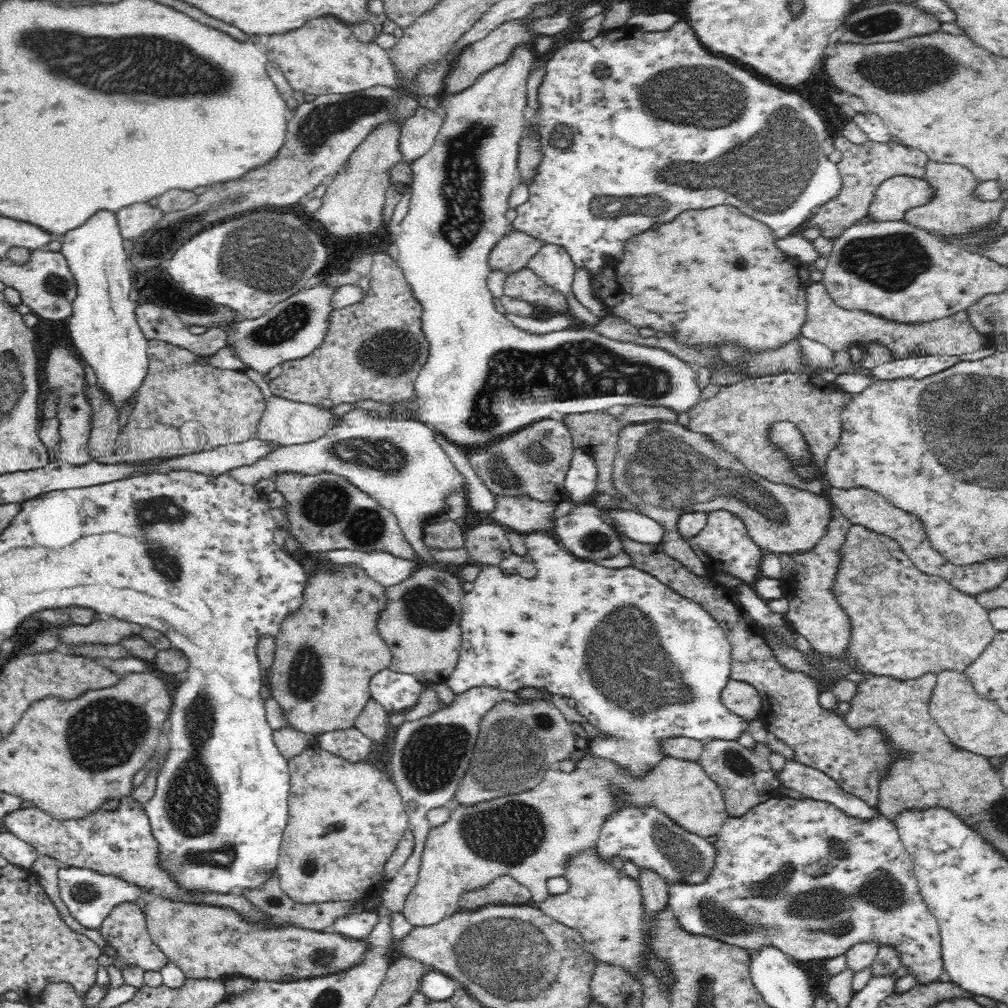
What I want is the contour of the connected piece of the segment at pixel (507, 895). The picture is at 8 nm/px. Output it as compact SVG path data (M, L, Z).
M508 875L496 876L488 884L462 891L459 896L459 906L464 910L494 903L522 905L528 902L528 890Z

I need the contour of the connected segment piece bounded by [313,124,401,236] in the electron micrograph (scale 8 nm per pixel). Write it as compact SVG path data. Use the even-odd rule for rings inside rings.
M382 126L368 140L362 144L347 160L348 170L330 182L328 192L322 198L322 207L313 214L317 222L324 226L322 230L330 230L338 236L357 236L359 234L372 234L382 226L382 206L384 206L384 193L390 186L389 173L393 164L401 162L397 154L397 140L400 126Z

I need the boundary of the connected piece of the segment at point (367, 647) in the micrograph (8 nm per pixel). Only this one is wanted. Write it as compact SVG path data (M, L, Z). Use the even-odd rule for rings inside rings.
M352 570L352 572L332 572L332 574L314 574L308 578L308 586L306 588L306 593L304 594L304 604L302 604L302 610L294 616L294 618L289 618L284 620L282 628L280 628L280 634L276 636L276 655L274 659L274 666L272 666L269 676L269 684L272 692L272 698L276 699L282 708L284 708L284 713L286 713L286 718L290 721L290 724L295 729L302 732L312 733L317 736L319 734L324 734L325 732L330 732L333 730L352 728L358 713L364 708L367 700L371 697L368 690L369 676L372 673L378 672L383 668L386 668L390 664L391 652L389 648L381 640L380 635L377 633L377 623L380 618L380 612L384 612L390 604L390 595L388 595L388 589L377 583L375 580L366 576L364 572L360 570Z

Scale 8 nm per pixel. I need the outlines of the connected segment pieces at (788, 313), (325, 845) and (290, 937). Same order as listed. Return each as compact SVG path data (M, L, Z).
M731 204L712 205L701 209L684 209L671 219L658 223L656 228L642 228L642 232L632 233L621 242L619 256L614 258L614 262L607 262L601 269L590 274L590 292L604 306L611 318L628 322L632 327L648 327L652 332L664 334L665 338L673 340L676 344L681 344L685 348L691 348L708 355L715 355L722 352L724 348L741 352L741 354L762 354L762 352L772 352L784 348L788 342L796 340L801 335L802 328L808 318L807 288L811 285L809 273L803 262L796 257L788 256L778 246L778 237L774 235L774 227L768 225L750 215L744 213L739 208Z
M312 744L289 760L289 816L277 870L282 888L304 903L371 899L382 890L386 864L410 827L393 780L367 758L351 761Z
M156 898L144 906L147 929L154 944L161 948L169 962L180 965L186 977L191 979L230 979L245 976L253 980L279 979L284 973L298 973L302 978L323 977L352 969L372 954L368 937L352 937L346 933L316 932L289 925L277 925L276 930L249 928L234 913L218 911L208 906L193 906Z

